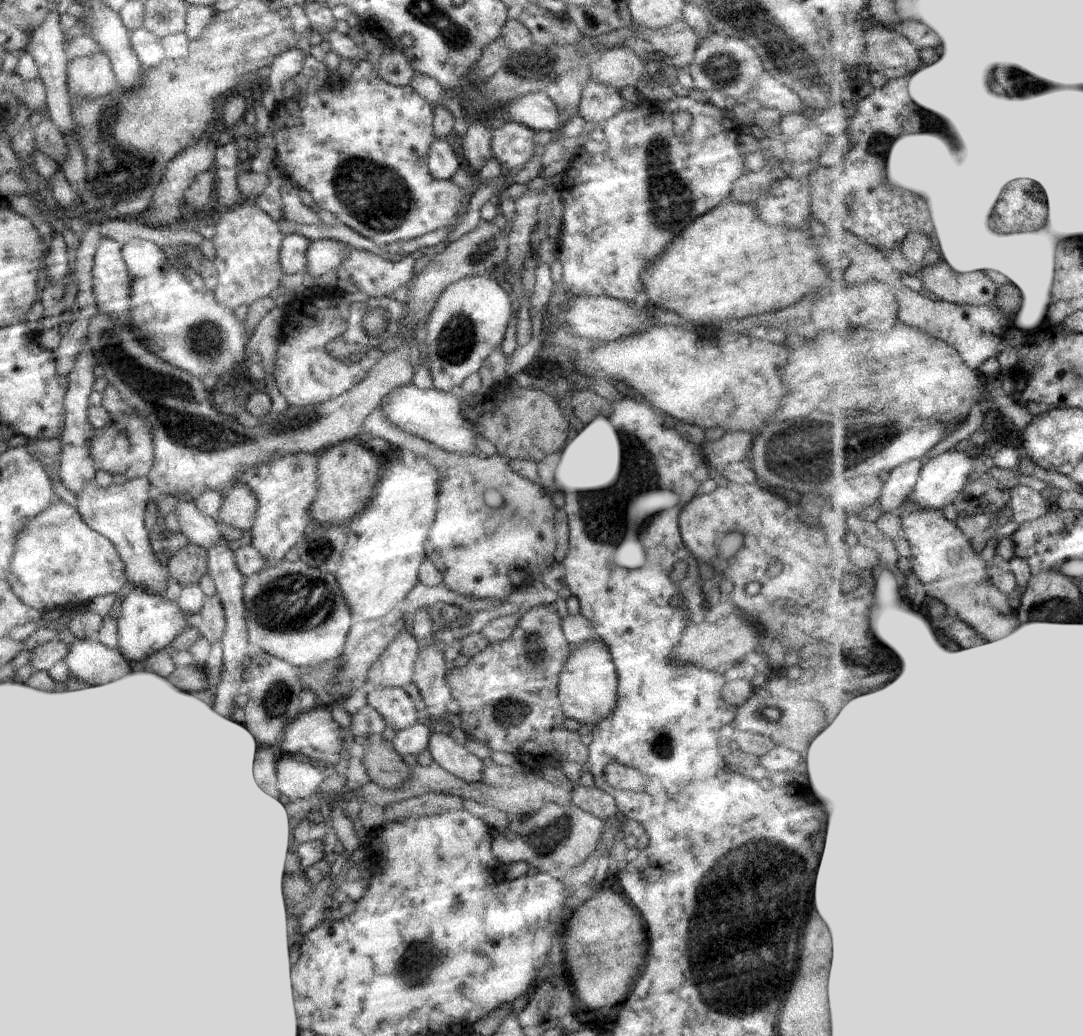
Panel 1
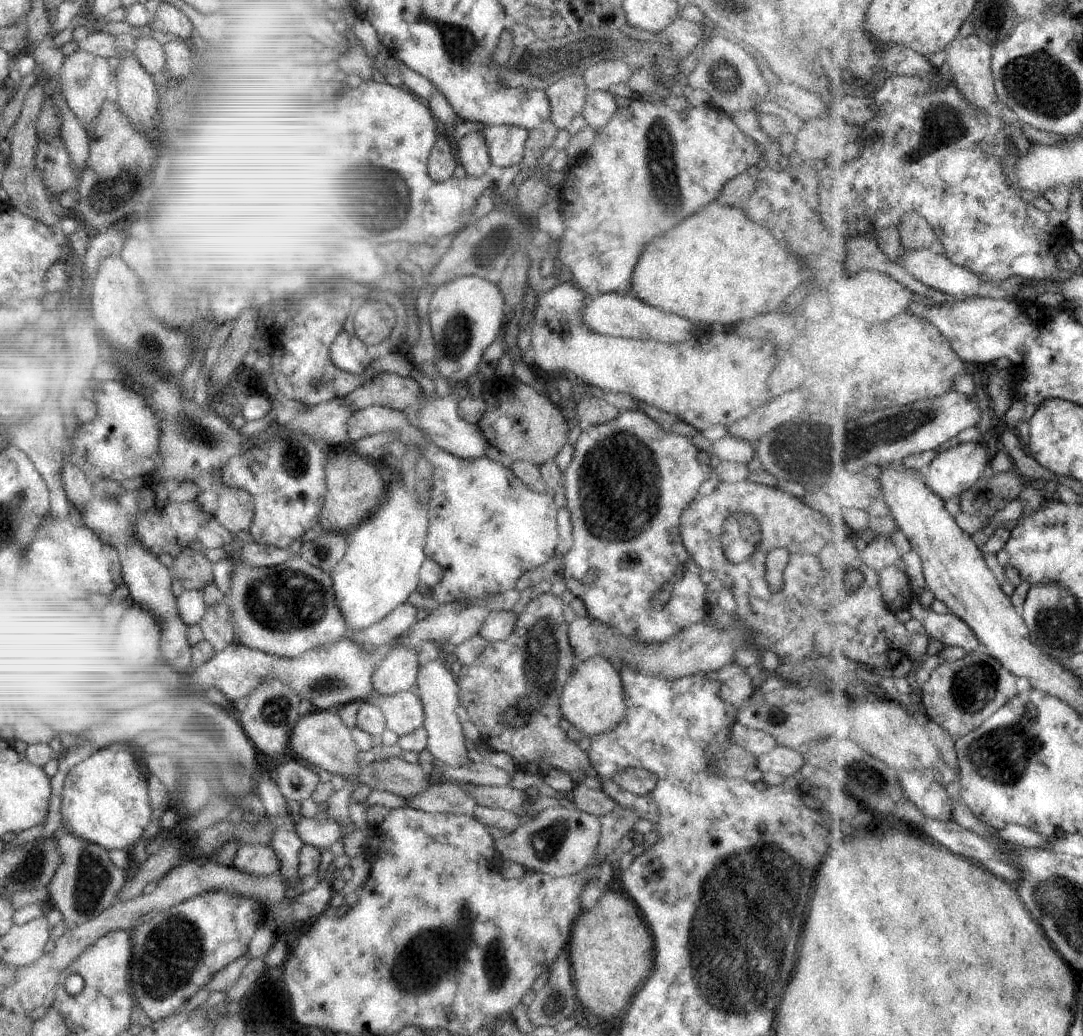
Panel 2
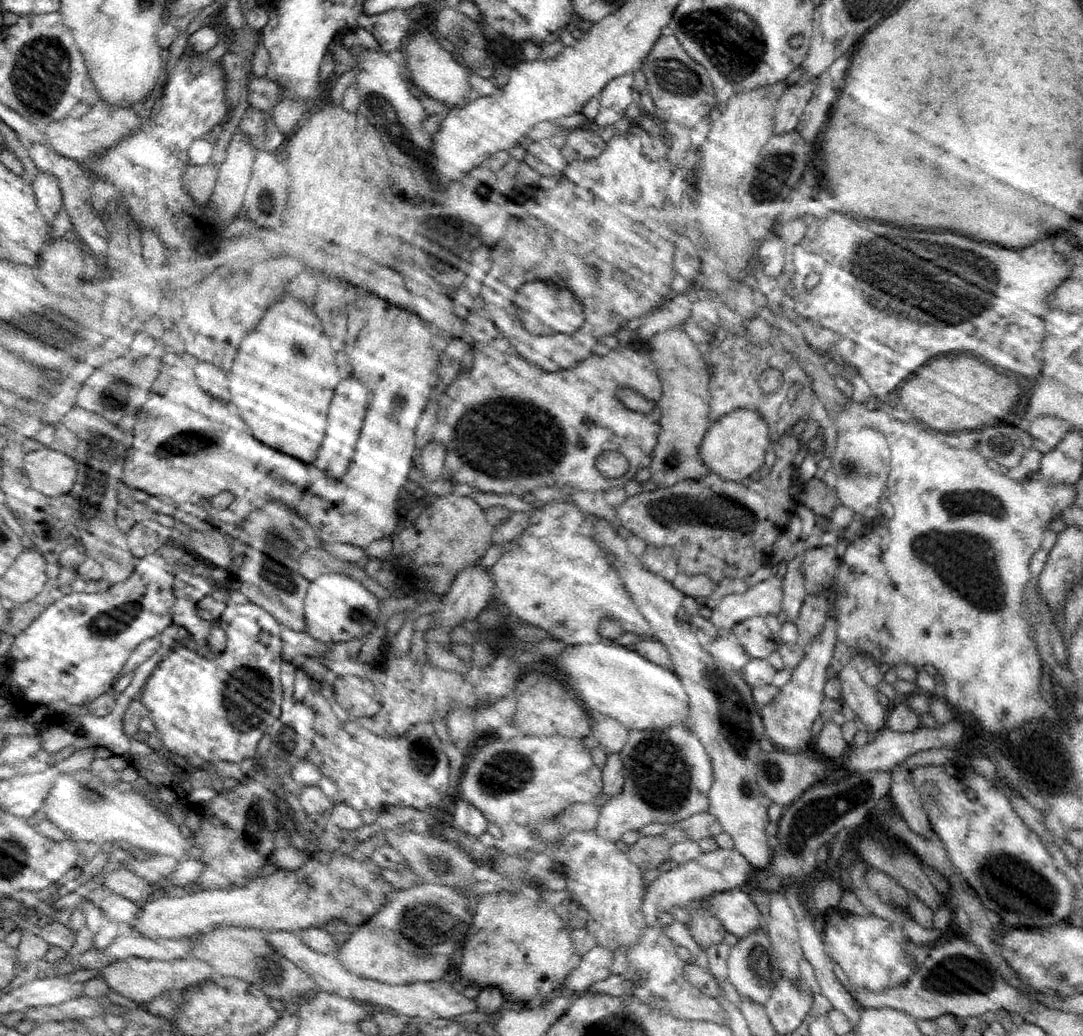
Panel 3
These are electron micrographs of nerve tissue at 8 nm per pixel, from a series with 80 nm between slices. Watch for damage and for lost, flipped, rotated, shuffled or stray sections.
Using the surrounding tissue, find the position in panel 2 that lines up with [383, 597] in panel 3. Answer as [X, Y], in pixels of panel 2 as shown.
[471, 361]

